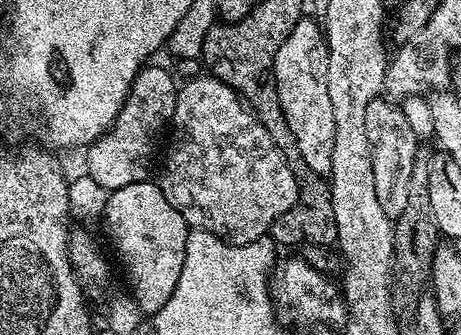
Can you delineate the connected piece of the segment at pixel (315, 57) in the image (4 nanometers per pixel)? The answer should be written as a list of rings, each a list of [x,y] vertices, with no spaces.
[[[305,17],[294,25],[290,37],[282,41],[282,49],[278,49],[278,57],[274,57],[274,81],[278,89],[278,101],[282,105],[282,113],[286,117],[286,125],[290,125],[290,133],[294,133],[294,141],[298,141],[298,153],[302,153],[302,161],[314,173],[330,176],[330,153],[334,149],[334,105],[330,105],[330,57],[328,56],[328,37],[319,22]]]

